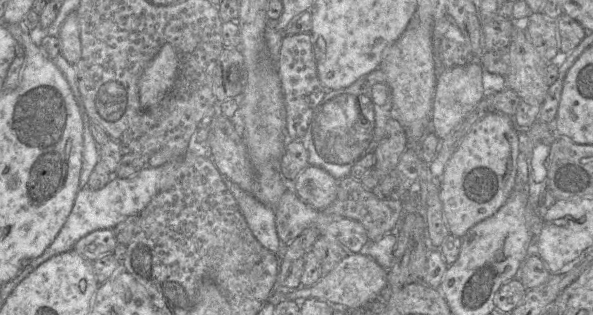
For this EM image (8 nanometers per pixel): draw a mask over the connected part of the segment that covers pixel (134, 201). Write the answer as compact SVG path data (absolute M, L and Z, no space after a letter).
M58 55L53 58L52 61L62 71L68 84L70 85L83 119L83 157L79 181L80 189L76 195L73 208L58 235L42 255L31 260L23 268L21 276L20 273L16 276L16 278L19 278L19 283L51 257L73 249L75 243L87 234L99 229L113 229L118 223L123 221L128 216L139 215L159 191L162 177L167 175L169 172L168 164L170 162L160 167L145 166L139 172L128 178L119 178L114 175L101 189L93 190L87 187L90 175L97 162L100 160L99 146L95 142L95 139L90 131L91 119L87 114L79 91L78 77L75 66L69 63L62 55Z

